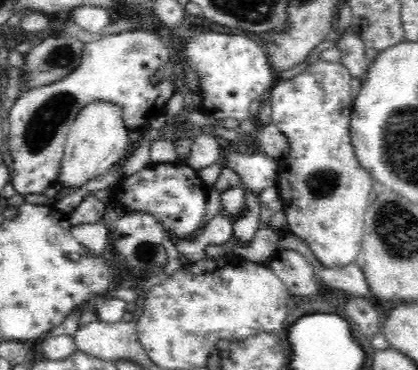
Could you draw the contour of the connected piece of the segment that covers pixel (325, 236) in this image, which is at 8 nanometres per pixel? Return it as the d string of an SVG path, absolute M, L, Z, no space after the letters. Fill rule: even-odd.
M322 60L311 61L303 73L299 73L293 77L281 78L276 81L276 84L272 87L272 124L277 126L277 130L285 134L285 137L289 140L290 153L286 160L287 168L280 174L277 186L282 196L283 209L286 210L289 229L291 233L300 237L304 242L307 242L309 249L313 251L315 257L324 267L339 268L345 267L345 265L351 265L357 261L357 254L362 246L364 237L365 222L364 217L369 207L369 193L371 193L373 178L369 175L366 169L361 167L354 154L353 146L351 145L351 138L349 135L349 129L351 129L351 79L353 76L349 73L349 68L345 67L345 64L341 62L325 62Z

